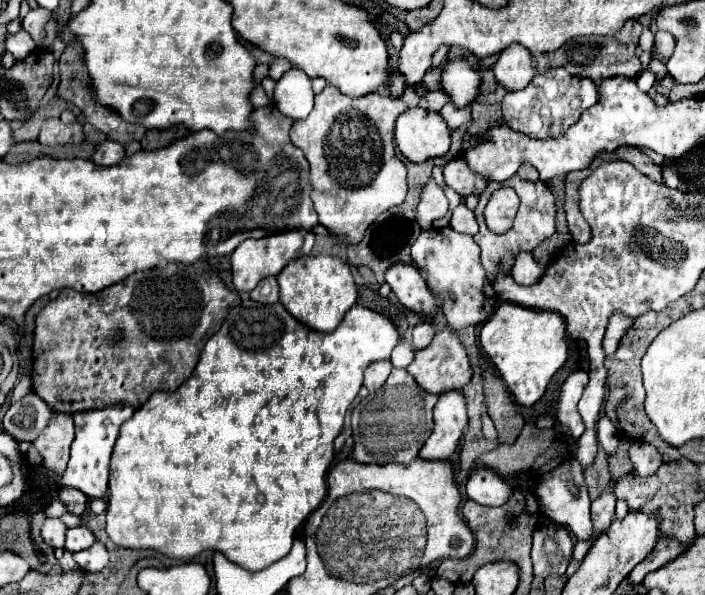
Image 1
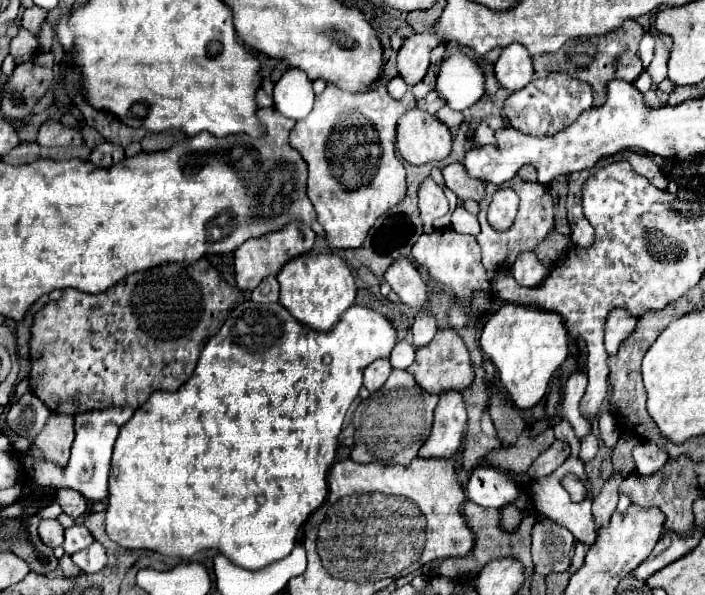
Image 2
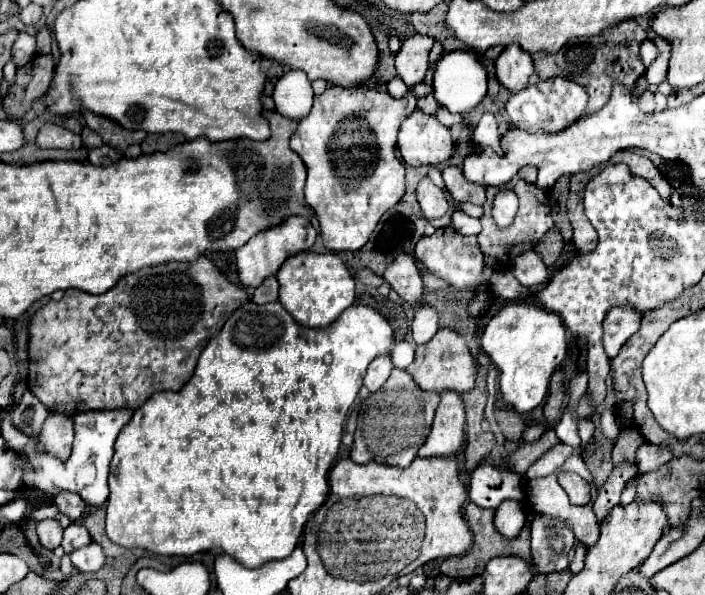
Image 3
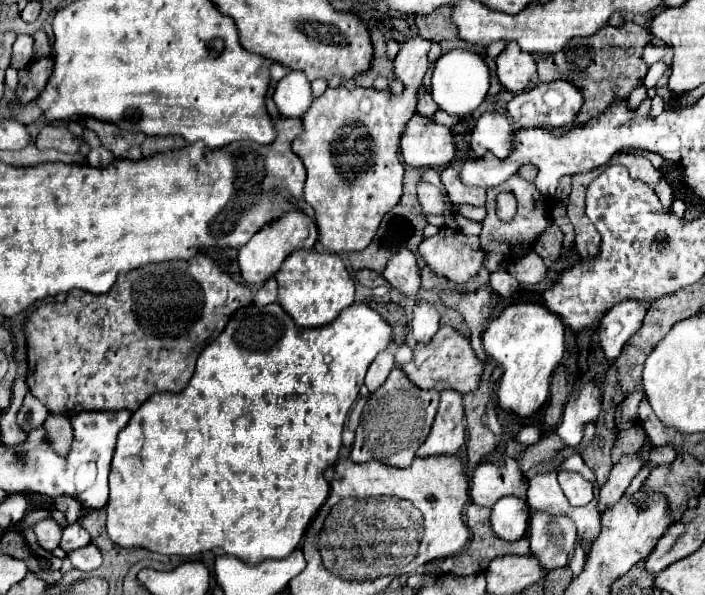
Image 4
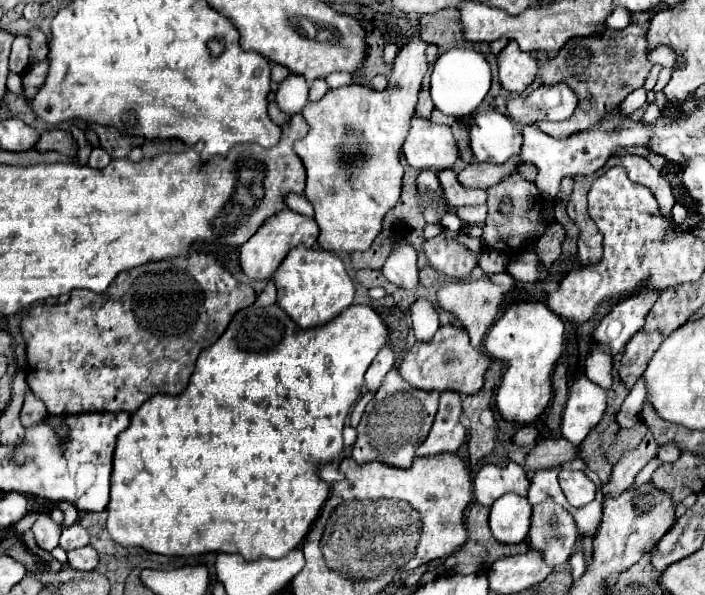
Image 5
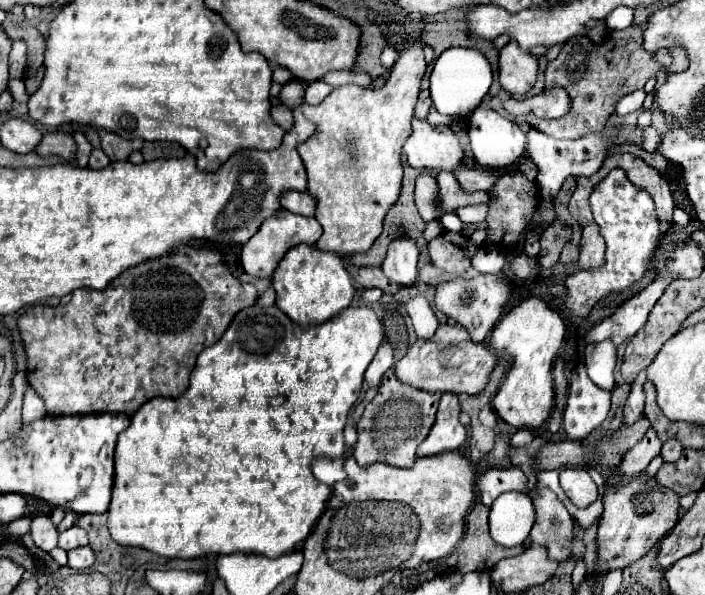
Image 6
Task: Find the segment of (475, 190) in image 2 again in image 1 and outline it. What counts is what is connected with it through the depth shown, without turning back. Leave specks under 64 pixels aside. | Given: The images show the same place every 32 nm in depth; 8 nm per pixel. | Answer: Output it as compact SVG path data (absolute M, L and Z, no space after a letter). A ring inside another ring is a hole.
M462 156L454 158L444 166L444 178L446 178L446 184L454 188L460 196L468 196L474 192L482 194L482 190L486 188L484 176L476 176L476 172L472 172L468 164L464 164Z

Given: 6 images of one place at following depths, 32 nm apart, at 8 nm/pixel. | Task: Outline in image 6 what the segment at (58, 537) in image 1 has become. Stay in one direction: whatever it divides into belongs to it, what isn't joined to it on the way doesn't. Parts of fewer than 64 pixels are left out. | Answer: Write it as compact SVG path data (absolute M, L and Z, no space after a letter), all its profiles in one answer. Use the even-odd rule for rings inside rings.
M36 516L32 526L30 526L30 532L32 532L32 538L36 542L38 548L50 552L52 548L58 546L58 528L52 524L52 520L48 516Z

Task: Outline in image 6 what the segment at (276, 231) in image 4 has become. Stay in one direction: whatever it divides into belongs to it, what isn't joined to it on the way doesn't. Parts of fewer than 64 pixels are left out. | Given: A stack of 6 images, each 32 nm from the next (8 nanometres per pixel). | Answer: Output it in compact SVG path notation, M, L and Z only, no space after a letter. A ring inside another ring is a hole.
M280 210L274 216L270 216L268 220L264 220L260 230L242 246L242 254L240 254L242 268L246 274L250 274L254 278L270 278L290 248L294 248L298 244L312 246L312 244L316 244L320 234L322 234L322 228L314 218L300 216L300 214L294 214L288 210Z

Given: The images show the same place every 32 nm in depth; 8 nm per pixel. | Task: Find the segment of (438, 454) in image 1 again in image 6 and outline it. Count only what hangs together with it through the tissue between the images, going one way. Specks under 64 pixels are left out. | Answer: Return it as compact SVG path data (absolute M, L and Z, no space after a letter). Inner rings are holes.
M446 392L440 398L440 408L436 414L436 422L428 434L428 438L418 446L418 456L436 456L442 452L452 452L462 446L466 440L466 428L458 420L460 416L460 400L458 394Z

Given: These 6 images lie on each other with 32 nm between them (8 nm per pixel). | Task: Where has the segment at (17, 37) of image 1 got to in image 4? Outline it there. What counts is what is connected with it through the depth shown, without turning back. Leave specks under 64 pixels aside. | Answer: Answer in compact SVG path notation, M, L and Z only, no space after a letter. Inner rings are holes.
M18 34L12 50L12 66L16 70L24 68L32 60L32 50L34 50L34 38L28 34Z

